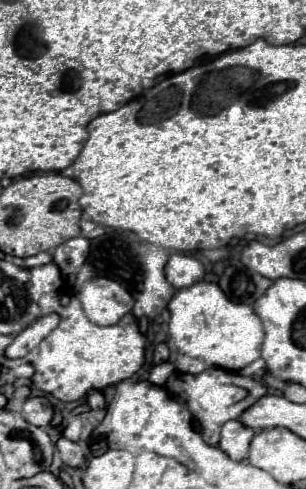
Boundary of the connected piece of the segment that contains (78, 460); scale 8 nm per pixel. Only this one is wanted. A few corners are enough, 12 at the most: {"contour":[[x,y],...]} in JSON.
{"contour":[[59,438],[61,460],[71,468],[85,466],[85,446]]}

